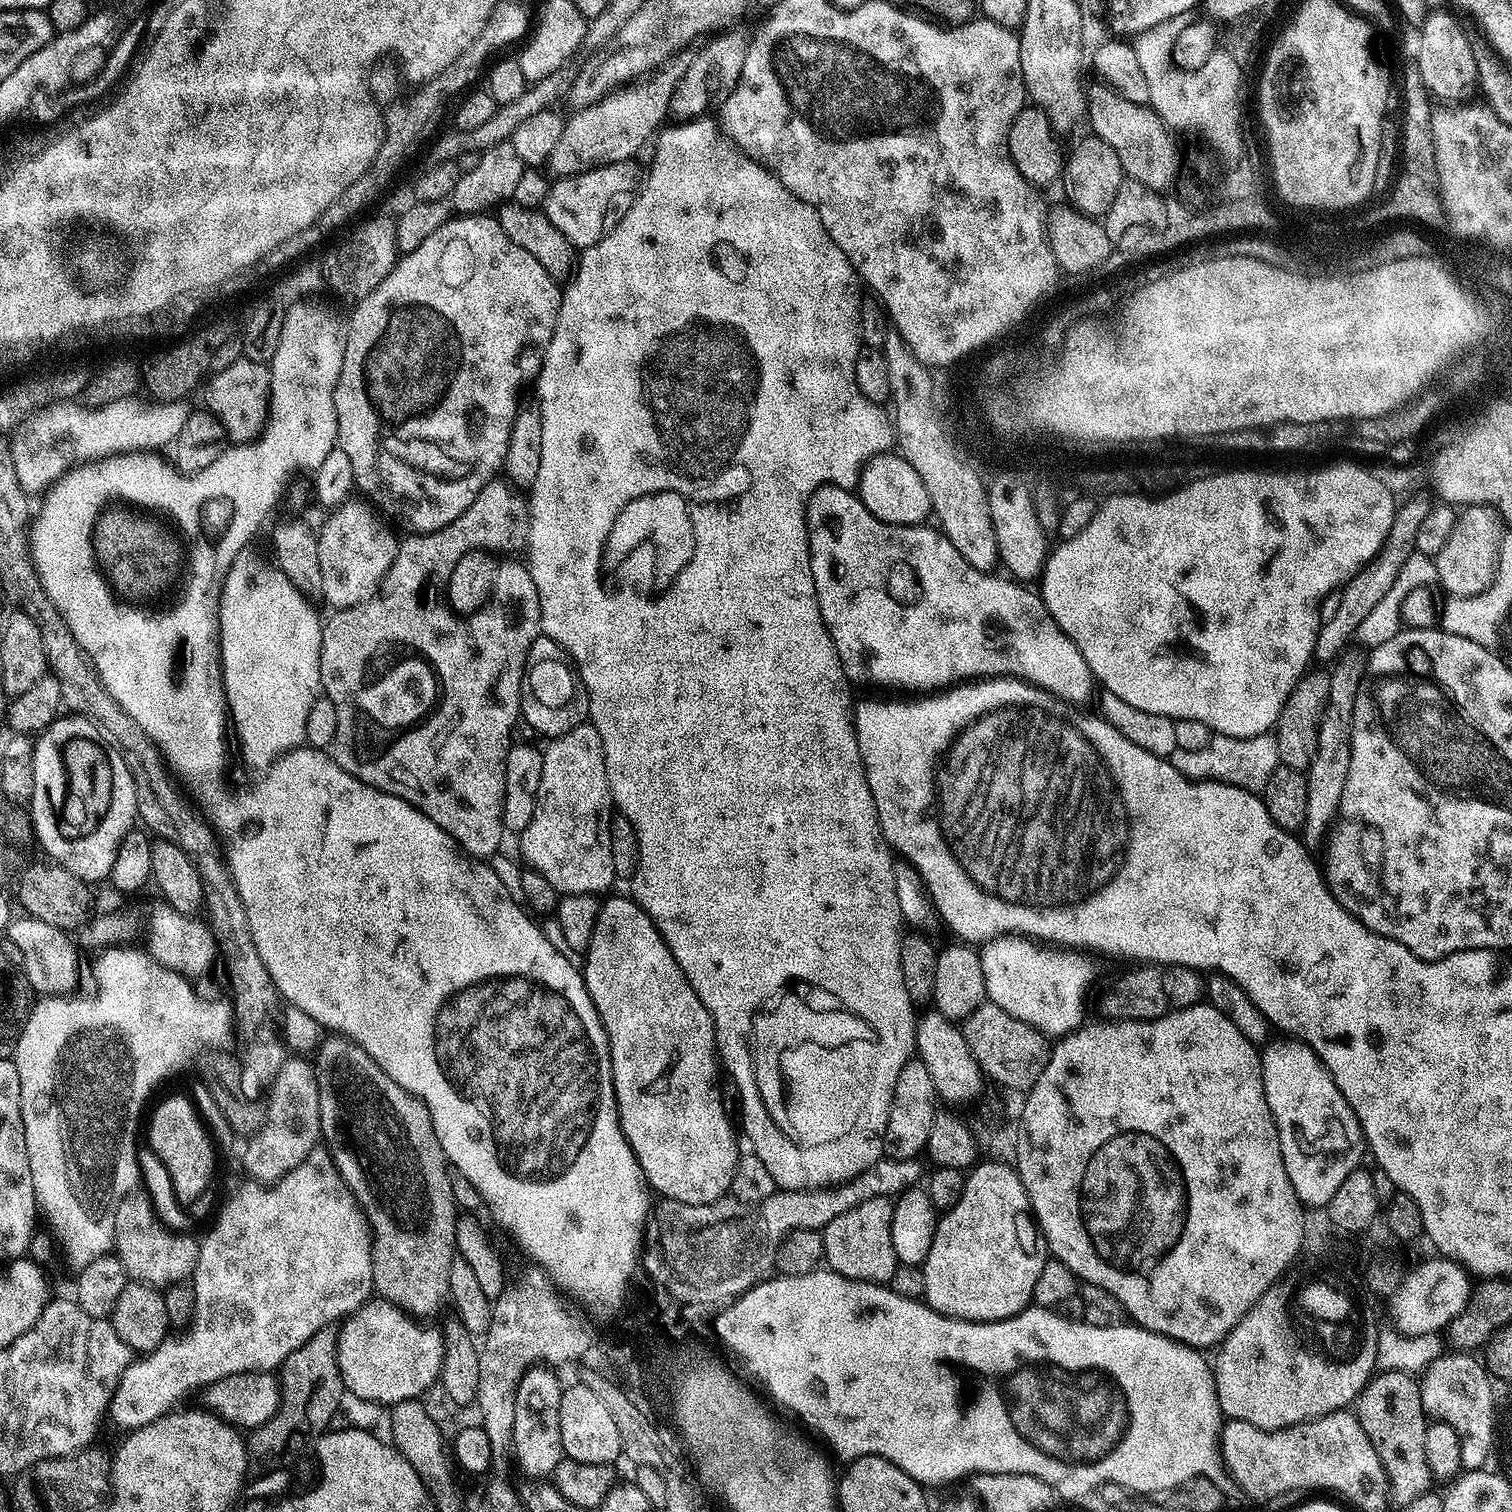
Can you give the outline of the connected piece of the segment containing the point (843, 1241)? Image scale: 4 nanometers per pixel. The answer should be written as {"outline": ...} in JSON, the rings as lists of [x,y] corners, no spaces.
{"outline":[[[879,1196],[870,1198],[870,1202],[854,1206],[854,1210],[846,1210],[846,1214],[838,1214],[838,1218],[834,1218],[834,1222],[830,1222],[822,1230],[823,1263],[831,1271],[851,1280],[883,1285],[891,1282],[898,1263],[894,1254],[892,1206],[893,1201],[889,1197]]]}

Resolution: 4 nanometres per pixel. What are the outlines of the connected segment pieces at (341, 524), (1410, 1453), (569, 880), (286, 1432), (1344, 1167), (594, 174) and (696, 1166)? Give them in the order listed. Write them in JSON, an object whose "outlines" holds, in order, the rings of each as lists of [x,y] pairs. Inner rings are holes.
{"outlines":[[[[350,498],[339,503],[336,512],[317,535],[322,598],[334,610],[352,608],[369,600],[380,588],[399,548],[399,537],[384,524],[386,522],[367,501],[361,501]]],[[[1377,1371],[1356,1397],[1354,1415],[1362,1430],[1366,1430],[1370,1446],[1378,1450],[1378,1458],[1386,1470],[1391,1499],[1403,1506],[1426,1495],[1433,1487],[1434,1477],[1430,1466],[1426,1466],[1429,1421],[1422,1406],[1417,1377],[1407,1372]]],[[[585,722],[566,734],[549,739],[547,744],[548,748],[543,749],[542,782],[538,782],[534,818],[530,818],[530,826],[526,826],[526,830],[518,836],[519,859],[531,871],[542,874],[542,878],[546,878],[546,882],[550,882],[558,893],[570,896],[607,893],[607,888],[617,883],[618,877],[614,872],[613,855],[610,854],[614,805],[610,782],[606,782],[602,738],[591,722]]],[[[332,1326],[318,1330],[280,1363],[280,1405],[265,1424],[251,1429],[246,1440],[248,1462],[253,1469],[261,1468],[259,1471],[264,1474],[283,1469],[284,1460],[290,1459],[292,1452],[303,1444],[311,1445],[316,1437],[329,1431],[346,1390],[336,1361],[337,1335],[337,1329]]],[[[1280,1039],[1284,1040],[1265,1043],[1260,1054],[1266,1102],[1276,1123],[1280,1153],[1286,1162],[1286,1174],[1290,1178],[1290,1186],[1294,1186],[1294,1194],[1298,1194],[1301,1204],[1309,1209],[1323,1209],[1330,1202],[1330,1198],[1334,1198],[1334,1190],[1338,1190],[1338,1186],[1346,1182],[1346,1174],[1361,1167],[1360,1155],[1365,1155],[1366,1152],[1364,1132],[1354,1110],[1338,1090],[1334,1078],[1324,1068],[1324,1063],[1314,1054],[1312,1047],[1303,1040]]],[[[635,159],[607,164],[579,172],[577,176],[561,176],[548,189],[548,196],[542,205],[544,215],[566,234],[566,238],[578,250],[594,246],[630,210],[642,187],[642,168]]],[[[624,894],[624,896],[612,896],[609,895],[607,899],[603,901],[600,905],[600,913],[598,914],[598,922],[594,922],[594,934],[592,935],[591,942],[588,943],[588,947],[586,951],[583,953],[582,959],[584,959],[584,964],[582,963],[582,975],[584,978],[584,985],[586,986],[586,990],[590,994],[590,998],[594,1002],[594,1006],[598,1010],[598,1014],[600,1015],[600,1021],[602,1022],[602,1026],[606,1030],[606,1034],[608,1035],[608,1045],[610,1046],[610,1058],[612,1059],[612,1081],[614,1082],[614,1090],[616,1091],[616,1109],[618,1110],[618,1114],[620,1115],[620,1125],[622,1126],[622,1130],[624,1131],[624,1136],[627,1137],[630,1142],[632,1149],[634,1150],[634,1154],[638,1158],[638,1162],[640,1163],[640,1169],[643,1170],[644,1176],[648,1179],[649,1189],[653,1193],[661,1192],[659,1195],[666,1200],[677,1200],[678,1202],[682,1202],[683,1204],[709,1204],[710,1202],[714,1202],[715,1200],[723,1200],[725,1197],[729,1195],[732,1179],[734,1178],[734,1166],[736,1165],[736,1159],[742,1155],[741,1149],[736,1149],[736,1136],[738,1140],[738,1132],[734,1127],[734,1120],[728,1117],[728,1112],[724,1109],[724,1100],[720,1097],[720,1084],[716,1081],[716,1068],[718,1072],[718,1037],[716,1035],[716,1031],[714,1030],[714,1022],[710,1018],[710,1014],[706,1010],[706,1006],[702,1006],[702,1002],[698,998],[698,994],[694,994],[694,990],[690,986],[690,982],[686,978],[686,974],[682,971],[682,969],[678,966],[678,962],[674,958],[674,954],[670,954],[670,950],[666,946],[666,942],[662,938],[662,934],[659,930],[654,926],[654,922],[651,918],[646,914],[646,910],[642,910],[637,906],[635,900],[632,899],[631,895]]]]}

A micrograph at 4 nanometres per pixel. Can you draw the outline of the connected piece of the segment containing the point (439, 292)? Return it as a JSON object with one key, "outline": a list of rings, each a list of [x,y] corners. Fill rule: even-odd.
{"outline":[[[460,214],[449,218],[444,225],[418,250],[401,255],[396,265],[382,278],[382,282],[374,291],[355,301],[356,309],[352,317],[346,320],[346,335],[344,337],[344,357],[342,358],[342,374],[338,374],[336,389],[332,392],[334,410],[336,411],[336,438],[338,447],[346,450],[351,479],[365,492],[367,499],[385,517],[393,516],[408,534],[433,532],[442,530],[492,480],[504,467],[506,450],[510,446],[510,430],[514,426],[514,418],[518,411],[516,395],[524,383],[535,381],[544,365],[544,355],[550,346],[550,338],[554,334],[556,315],[560,312],[560,297],[562,288],[551,274],[522,246],[510,242],[506,238],[506,230],[502,230],[499,219],[492,214]]]}

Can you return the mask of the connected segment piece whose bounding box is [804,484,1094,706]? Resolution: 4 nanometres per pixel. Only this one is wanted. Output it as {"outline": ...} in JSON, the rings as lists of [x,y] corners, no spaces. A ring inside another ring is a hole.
{"outline":[[[824,484],[821,488],[816,488],[812,491],[812,497],[808,500],[808,507],[804,509],[804,518],[808,522],[808,549],[812,557],[810,558],[810,570],[812,571],[812,581],[816,587],[816,597],[818,598],[818,606],[820,607],[820,613],[822,614],[822,622],[826,626],[826,630],[830,634],[830,638],[834,642],[834,646],[838,650],[838,658],[842,662],[844,667],[844,675],[848,677],[849,681],[855,682],[856,680],[860,684],[877,684],[880,688],[905,688],[908,694],[932,694],[937,690],[947,689],[949,686],[959,685],[961,682],[972,682],[977,678],[1015,678],[1018,680],[1026,680],[1029,684],[1034,685],[1036,688],[1041,688],[1049,697],[1055,698],[1057,696],[1060,700],[1069,700],[1069,705],[1072,706],[1084,706],[1088,699],[1092,696],[1092,684],[1094,688],[1094,677],[1090,666],[1086,666],[1086,658],[1082,658],[1082,654],[1078,650],[1078,646],[1074,646],[1074,642],[1069,636],[1062,631],[1058,626],[1058,622],[1054,622],[1054,618],[1048,613],[1047,608],[1044,606],[1043,599],[1035,591],[1027,592],[1025,585],[1020,582],[1013,582],[1011,579],[1003,578],[999,580],[996,574],[989,574],[987,572],[980,572],[975,569],[974,566],[970,566],[966,559],[962,558],[958,550],[950,542],[950,538],[941,534],[935,528],[923,528],[923,523],[909,522],[906,524],[887,524],[884,521],[880,521],[866,508],[860,499],[859,495],[855,491],[840,488],[836,484]]]}

